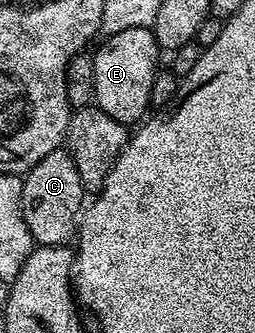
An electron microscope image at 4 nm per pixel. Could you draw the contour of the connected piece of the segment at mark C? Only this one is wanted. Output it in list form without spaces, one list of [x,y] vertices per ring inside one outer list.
[[[64,150],[41,156],[29,172],[23,173],[22,179],[22,214],[33,241],[40,246],[67,245],[68,239],[77,235],[78,221],[86,204],[82,178],[78,178],[78,166],[74,166],[72,157]]]

